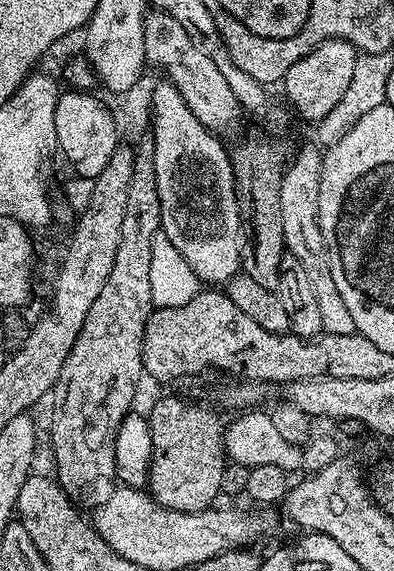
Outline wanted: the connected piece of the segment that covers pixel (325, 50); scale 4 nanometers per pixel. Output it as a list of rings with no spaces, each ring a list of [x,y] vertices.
[[[328,40],[311,50],[287,70],[283,87],[285,96],[293,103],[293,108],[305,120],[316,122],[327,118],[335,106],[343,99],[343,94],[347,91],[351,77],[355,74],[355,62],[359,53],[357,47],[346,40]]]

